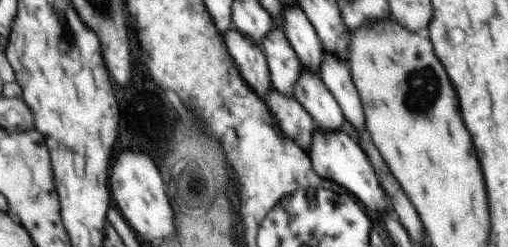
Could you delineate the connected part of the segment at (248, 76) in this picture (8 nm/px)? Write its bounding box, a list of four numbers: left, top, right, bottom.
[225,27,270,100]

